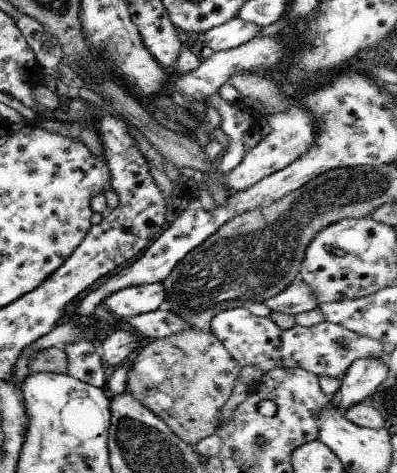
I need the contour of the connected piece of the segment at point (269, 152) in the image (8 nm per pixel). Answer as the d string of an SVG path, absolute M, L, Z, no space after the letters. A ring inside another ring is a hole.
M290 106L289 109L278 114L267 116L271 132L254 147L249 149L243 157L243 161L221 178L221 183L229 189L230 193L245 191L249 187L259 183L263 177L269 177L281 169L285 169L294 163L301 155L309 151L309 147L315 141L315 123L312 117L303 107Z

